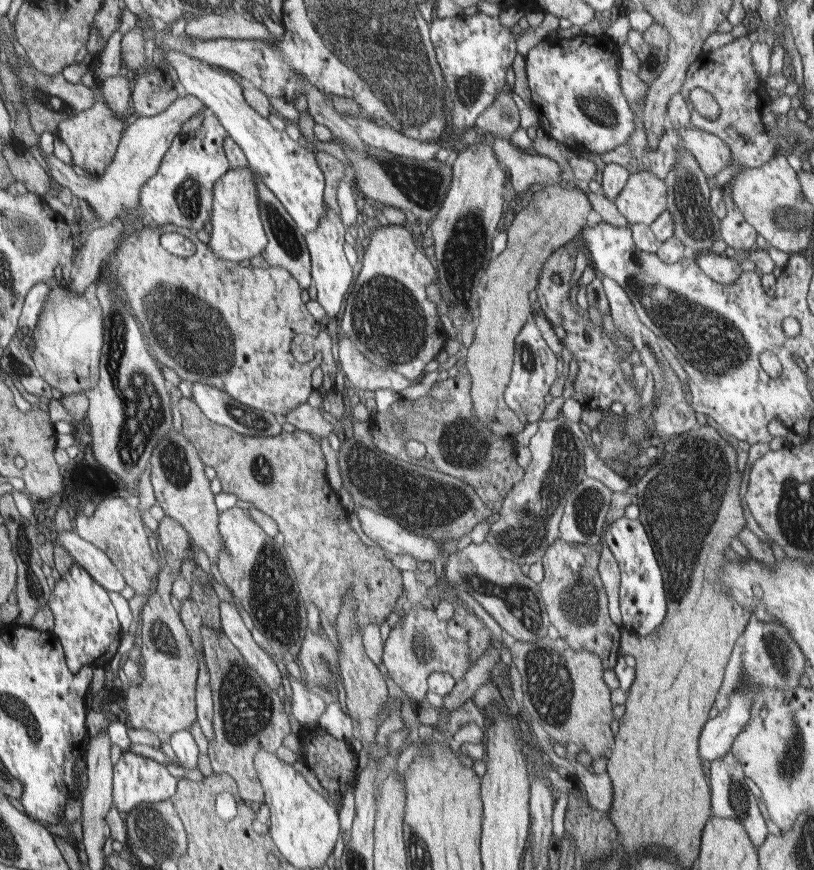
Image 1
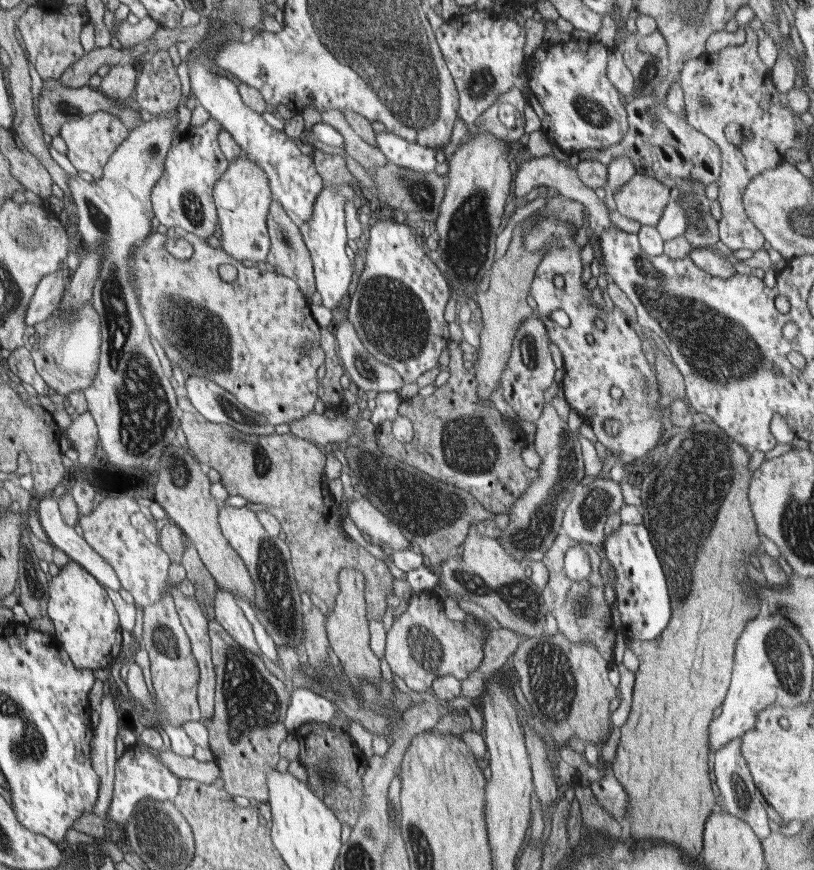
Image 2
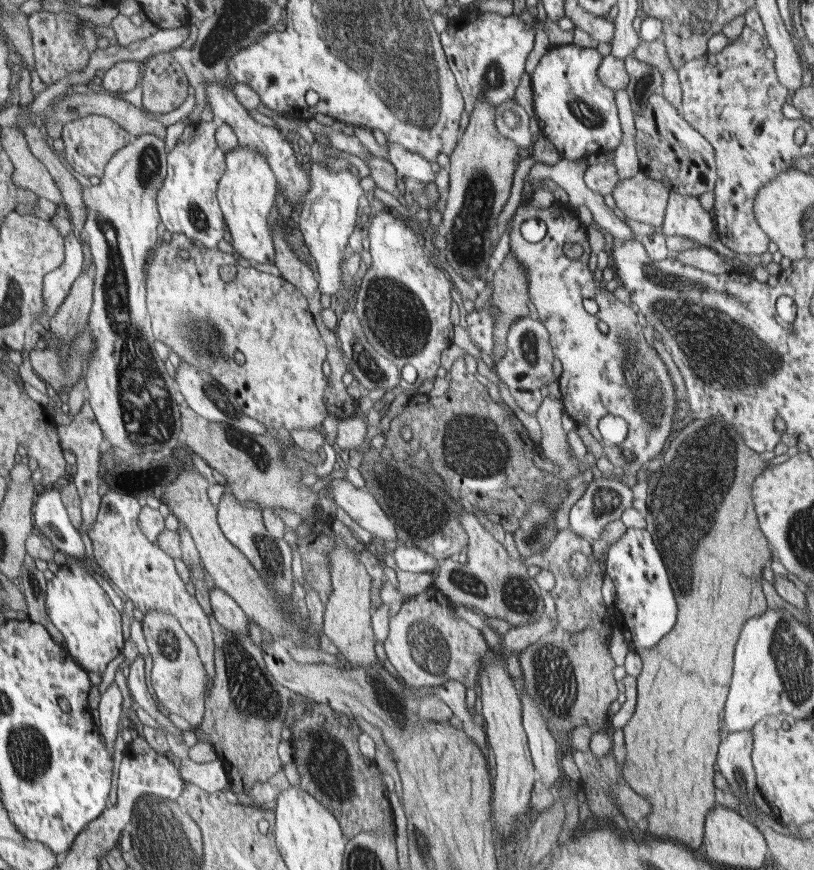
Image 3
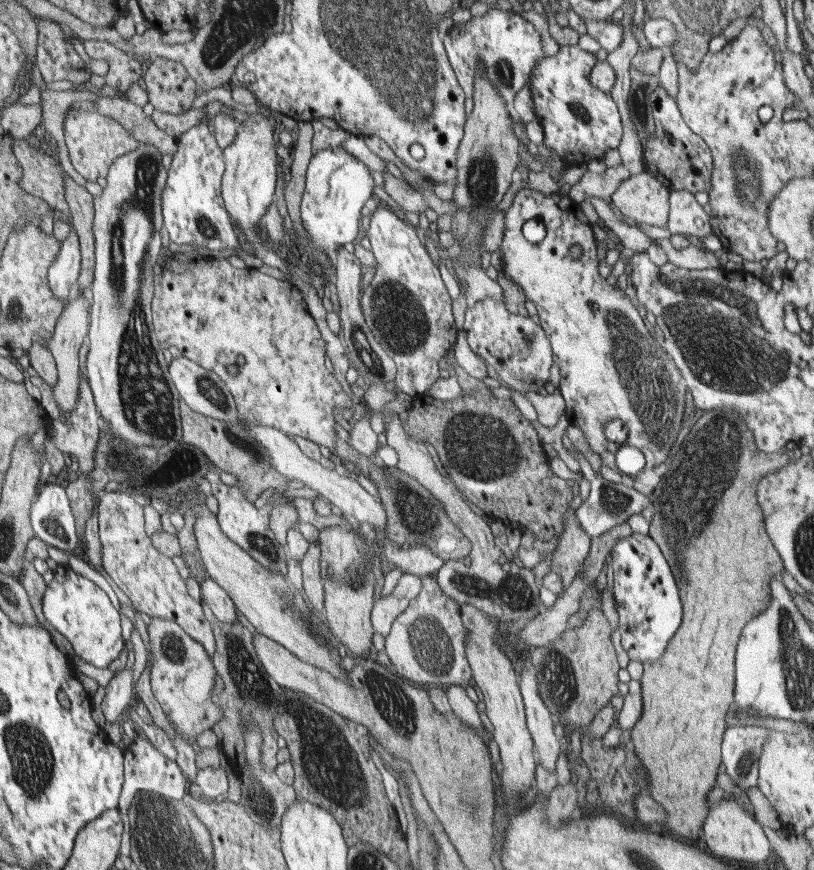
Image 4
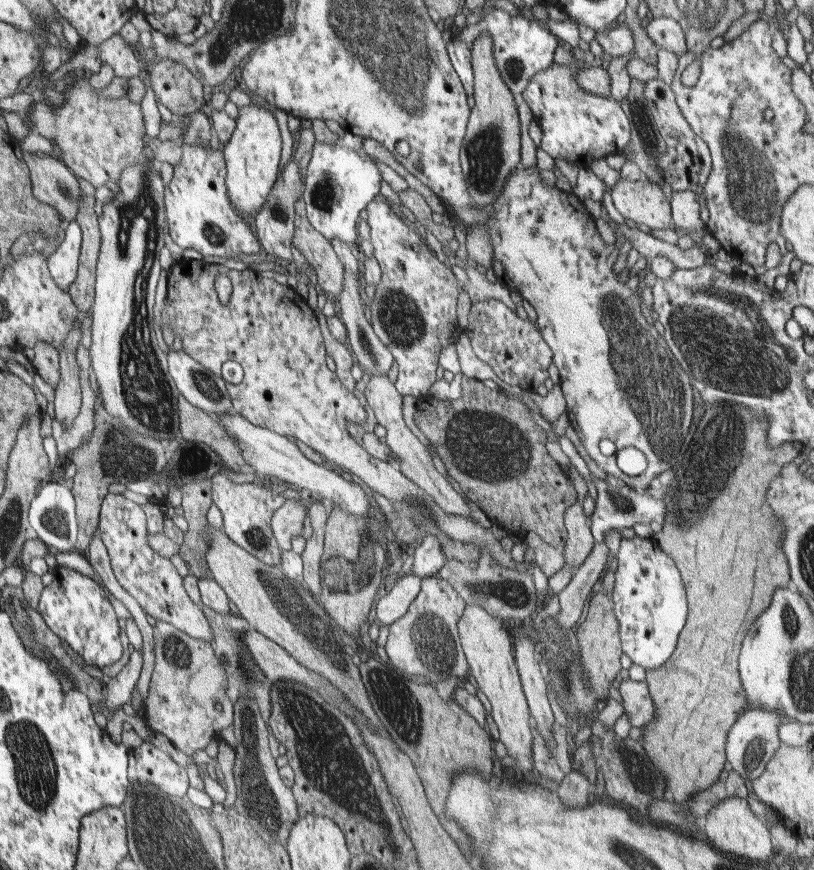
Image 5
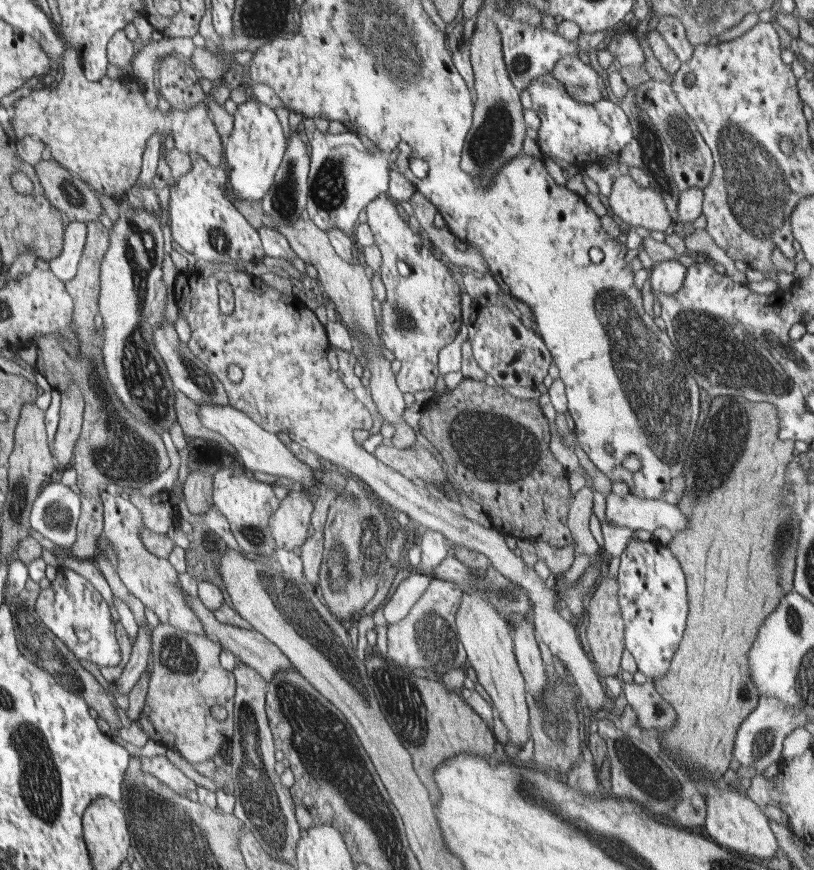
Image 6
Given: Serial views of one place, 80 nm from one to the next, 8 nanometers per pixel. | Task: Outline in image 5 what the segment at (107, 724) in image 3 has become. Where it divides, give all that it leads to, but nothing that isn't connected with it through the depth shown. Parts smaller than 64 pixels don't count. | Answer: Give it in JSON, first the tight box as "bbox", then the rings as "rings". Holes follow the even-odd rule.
{"bbox":[105,651,144,716],"rings":[[[142,651],[131,652],[124,668],[108,682],[105,700],[106,708],[111,712],[111,716],[114,710],[122,709],[122,705],[131,702],[132,692],[134,692],[142,664],[144,664],[141,654]]]}

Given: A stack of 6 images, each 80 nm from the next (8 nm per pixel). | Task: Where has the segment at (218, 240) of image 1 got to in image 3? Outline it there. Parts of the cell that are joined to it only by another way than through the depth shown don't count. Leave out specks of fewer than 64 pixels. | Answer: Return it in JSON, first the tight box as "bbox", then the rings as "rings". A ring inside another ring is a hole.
{"bbox":[217,146,277,264],"rings":[[[238,146],[225,154],[226,170],[217,186],[217,199],[221,208],[230,244],[240,257],[254,264],[275,264],[275,246],[270,236],[268,220],[275,208],[277,178],[266,158],[246,146]]]}

